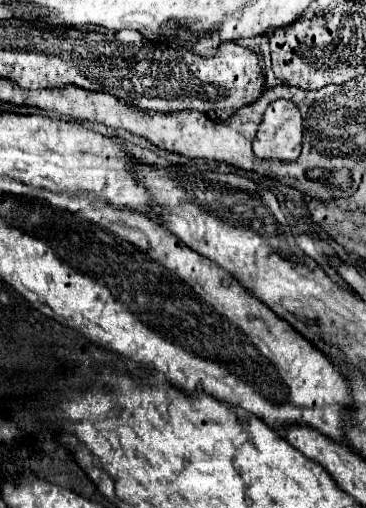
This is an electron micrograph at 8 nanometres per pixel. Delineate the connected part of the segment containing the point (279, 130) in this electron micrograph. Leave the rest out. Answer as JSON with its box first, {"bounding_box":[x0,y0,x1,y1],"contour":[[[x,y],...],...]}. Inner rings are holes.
{"bounding_box":[253,101,303,161],"contour":[[[293,101],[289,105],[269,105],[253,141],[253,151],[263,159],[295,161],[301,153],[301,141],[303,125],[299,107]]]}

